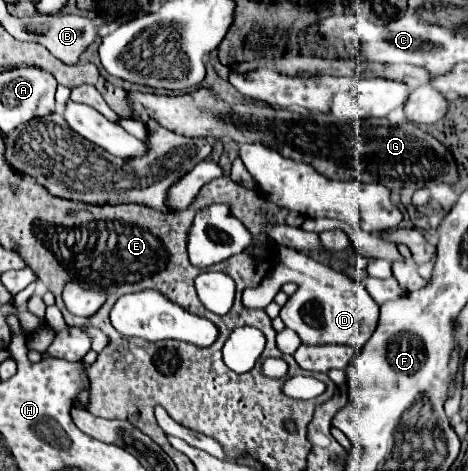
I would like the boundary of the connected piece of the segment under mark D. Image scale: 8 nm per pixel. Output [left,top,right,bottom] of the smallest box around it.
[278,246,378,350]

